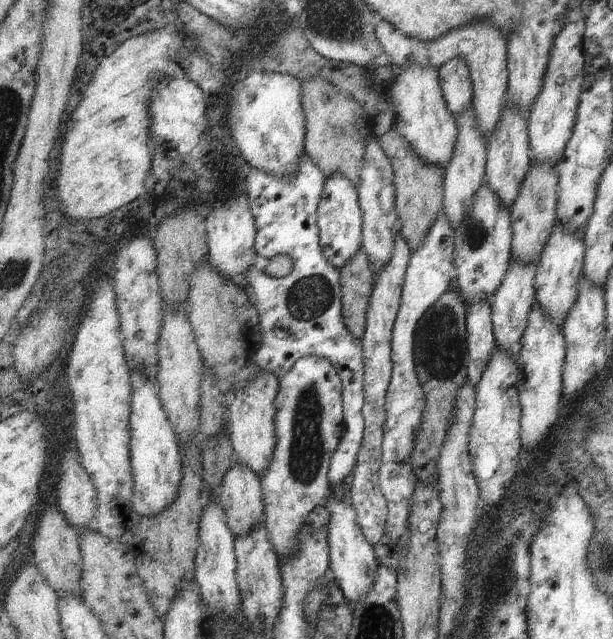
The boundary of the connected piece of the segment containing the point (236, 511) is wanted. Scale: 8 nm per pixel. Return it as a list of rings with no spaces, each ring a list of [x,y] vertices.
[[[236,461],[225,476],[218,499],[235,537],[248,535],[260,523],[265,523],[261,477],[240,461]]]

